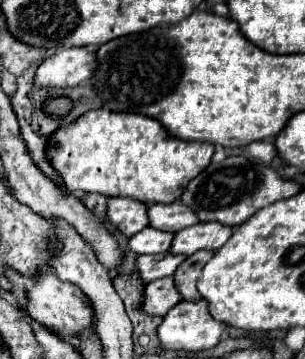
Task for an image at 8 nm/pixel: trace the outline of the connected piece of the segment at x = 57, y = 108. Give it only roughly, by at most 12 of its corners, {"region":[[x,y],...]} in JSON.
{"region":[[50,99],[46,107],[54,115],[66,115],[72,103],[68,99]]}

